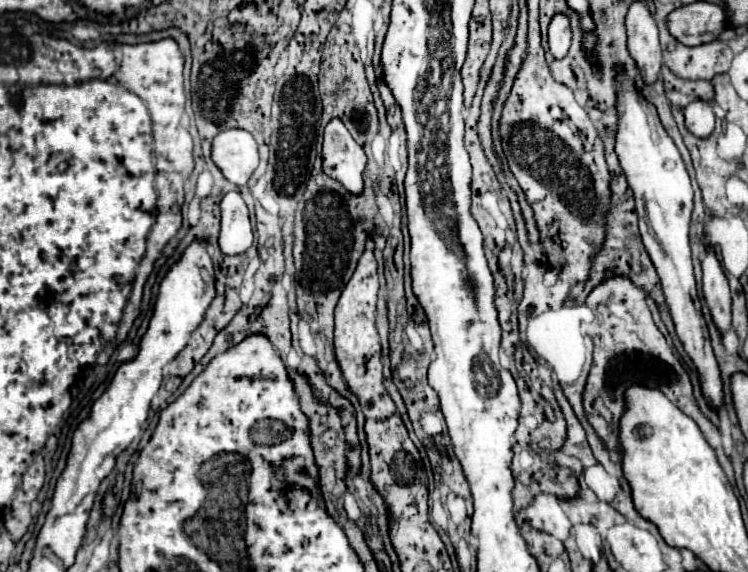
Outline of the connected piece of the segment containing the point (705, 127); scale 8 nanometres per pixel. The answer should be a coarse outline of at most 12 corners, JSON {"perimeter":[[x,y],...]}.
{"perimeter":[[691,102],[683,110],[685,126],[697,138],[715,126],[709,102]]}

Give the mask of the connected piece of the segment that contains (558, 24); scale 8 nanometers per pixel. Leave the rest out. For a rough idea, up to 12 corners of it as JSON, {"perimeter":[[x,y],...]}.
{"perimeter":[[569,18],[551,20],[547,42],[557,60],[565,58],[571,44]]}

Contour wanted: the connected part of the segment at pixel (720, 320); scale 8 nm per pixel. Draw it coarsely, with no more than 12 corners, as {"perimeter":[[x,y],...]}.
{"perimeter":[[713,250],[703,256],[703,298],[723,336],[731,292]]}

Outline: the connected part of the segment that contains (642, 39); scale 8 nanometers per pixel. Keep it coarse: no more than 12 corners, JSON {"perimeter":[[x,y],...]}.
{"perimeter":[[643,2],[627,12],[627,48],[645,82],[663,66],[657,24]]}

